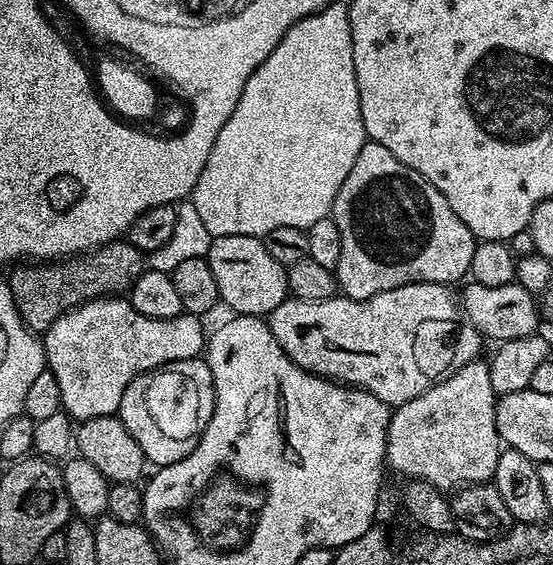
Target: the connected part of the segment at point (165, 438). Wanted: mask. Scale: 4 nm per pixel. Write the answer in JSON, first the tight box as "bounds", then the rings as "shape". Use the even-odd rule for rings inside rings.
{"bounds":[119,359,213,466],"shape":[[[204,359],[180,360],[164,364],[150,372],[137,376],[123,390],[123,402],[119,413],[131,438],[139,442],[146,461],[153,466],[174,464],[201,441],[207,422],[213,413],[213,379]]]}

